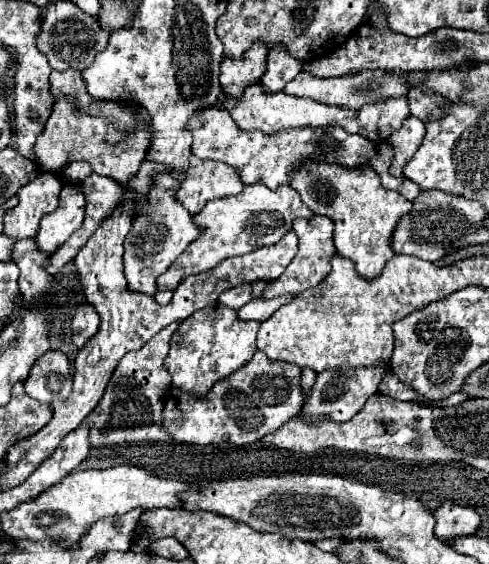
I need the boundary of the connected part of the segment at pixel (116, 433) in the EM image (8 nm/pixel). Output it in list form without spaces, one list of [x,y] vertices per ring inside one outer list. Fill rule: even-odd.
[[[169,324],[159,334],[155,334],[141,350],[129,352],[117,364],[99,406],[95,406],[95,410],[85,418],[89,424],[93,448],[121,444],[129,438],[135,438],[135,434],[145,436],[149,444],[173,442],[167,430],[163,430],[163,398],[171,386],[171,378],[163,368],[163,360],[169,352],[169,338],[175,328],[177,324]]]

